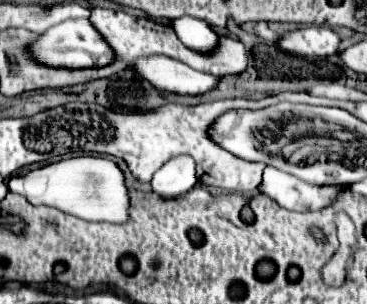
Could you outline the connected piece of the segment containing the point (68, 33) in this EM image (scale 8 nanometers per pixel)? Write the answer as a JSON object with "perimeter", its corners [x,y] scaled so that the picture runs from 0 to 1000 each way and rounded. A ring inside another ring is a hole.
{"perimeter":[[[183,63],[161,82],[144,82],[101,128],[74,148],[79,188],[123,220],[144,227],[248,227],[248,220],[292,220],[313,201],[313,168],[275,122],[275,109],[248,82],[243,63]]]}

